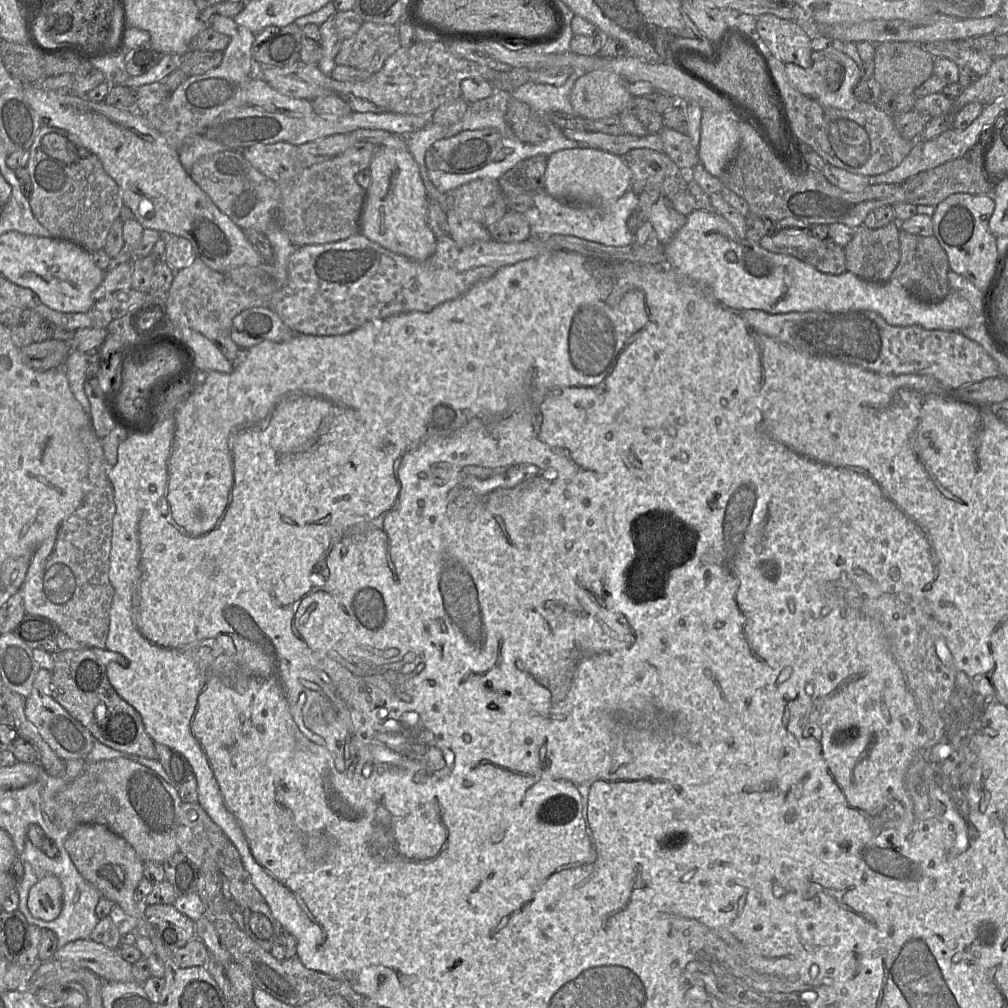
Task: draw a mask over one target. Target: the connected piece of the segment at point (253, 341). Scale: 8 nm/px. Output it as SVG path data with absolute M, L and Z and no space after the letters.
M267 305L245 309L232 322L232 340L243 350L247 350L265 340L289 341L296 334Z

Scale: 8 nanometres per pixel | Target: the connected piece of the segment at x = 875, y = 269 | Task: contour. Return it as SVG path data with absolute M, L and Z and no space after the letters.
M892 221L878 229L860 225L854 230L852 240L844 247L844 253L846 269L858 278L874 283L889 281L900 259L898 222Z

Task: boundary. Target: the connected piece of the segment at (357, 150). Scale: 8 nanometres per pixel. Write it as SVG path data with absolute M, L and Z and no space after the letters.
M356 141L341 155L303 168L294 180L281 186L276 221L293 245L326 244L347 239L359 232L366 189L357 183L356 175L370 167L379 146Z

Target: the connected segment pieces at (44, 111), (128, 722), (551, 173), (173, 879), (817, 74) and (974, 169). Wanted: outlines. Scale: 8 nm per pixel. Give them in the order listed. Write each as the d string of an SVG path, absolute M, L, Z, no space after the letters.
M24 84L24 96L36 112L40 125L60 128L75 135L100 159L106 172L118 184L124 205L131 209L135 219L144 228L186 238L192 244L195 257L221 273L227 273L234 267L258 266L264 262L245 237L243 230L213 203L184 169L180 162L179 151L172 147L142 114L118 109L104 101L92 102L86 97L76 96L70 92L44 90L32 84Z
M94 647L59 651L51 656L54 668L51 671L49 695L58 704L104 745L121 752L157 759L155 743L147 734L141 715L118 695L107 676L107 666L111 662L117 662L122 667L129 666L129 660L124 655Z
M569 148L548 157L545 191L566 203L585 203L592 207L607 206L631 189L632 172L624 157L595 148Z
M177 851L162 864L165 879L174 887L176 896L197 892L199 869L181 851Z
M834 48L812 52L812 66L802 68L793 63L785 63L785 70L791 85L800 93L818 101L820 104L836 108L850 110L859 101L854 94L854 88L860 81L860 68L857 63L845 52Z
M960 157L928 170L925 181L909 193L906 202L915 206L937 206L955 193L991 194L991 188L984 179L979 164Z

